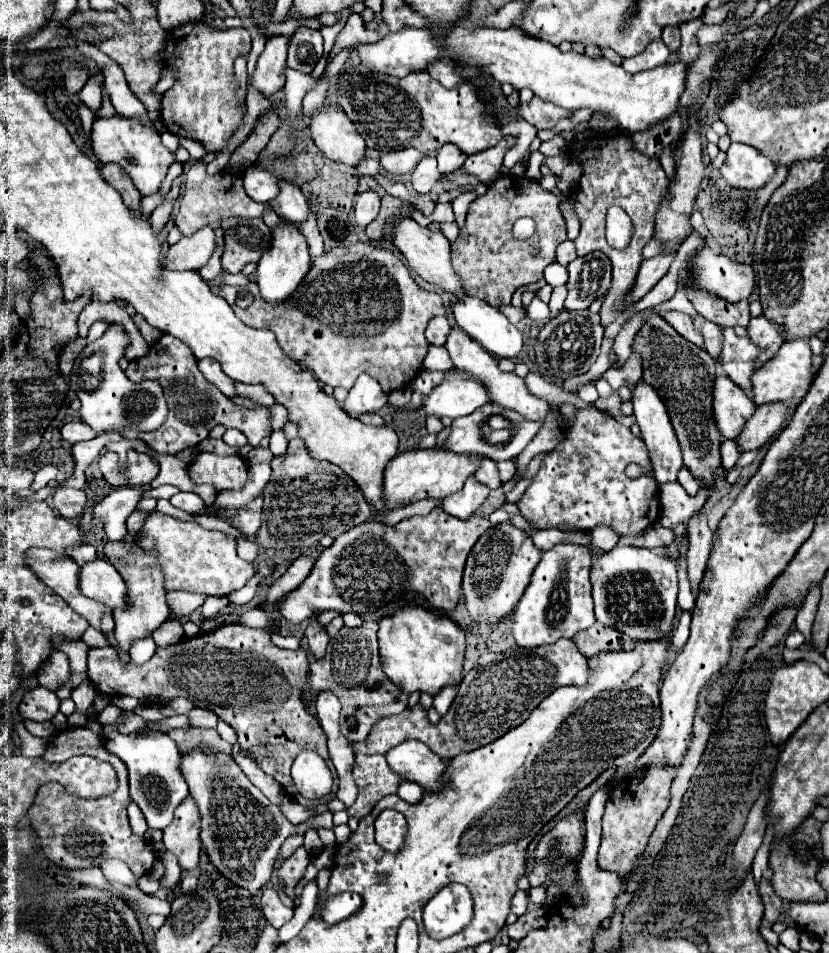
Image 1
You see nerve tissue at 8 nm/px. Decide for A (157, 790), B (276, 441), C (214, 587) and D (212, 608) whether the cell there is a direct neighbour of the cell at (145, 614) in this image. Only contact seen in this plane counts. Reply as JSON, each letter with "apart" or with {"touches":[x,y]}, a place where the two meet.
{"A":"apart","B":"apart","C":{"touches":[154,562]},"D":"apart"}

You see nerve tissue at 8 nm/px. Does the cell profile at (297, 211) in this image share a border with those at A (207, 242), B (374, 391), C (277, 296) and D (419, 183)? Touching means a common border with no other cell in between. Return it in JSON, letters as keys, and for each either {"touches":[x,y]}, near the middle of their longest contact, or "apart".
{"A":"apart","B":"apart","C":{"touches":[291,224]},"D":"apart"}

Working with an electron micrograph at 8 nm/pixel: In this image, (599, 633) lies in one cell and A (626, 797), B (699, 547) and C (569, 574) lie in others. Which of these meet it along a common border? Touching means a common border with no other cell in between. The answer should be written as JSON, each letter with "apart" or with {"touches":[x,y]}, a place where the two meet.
{"A":"apart","B":"apart","C":{"touches":[582,630]}}

